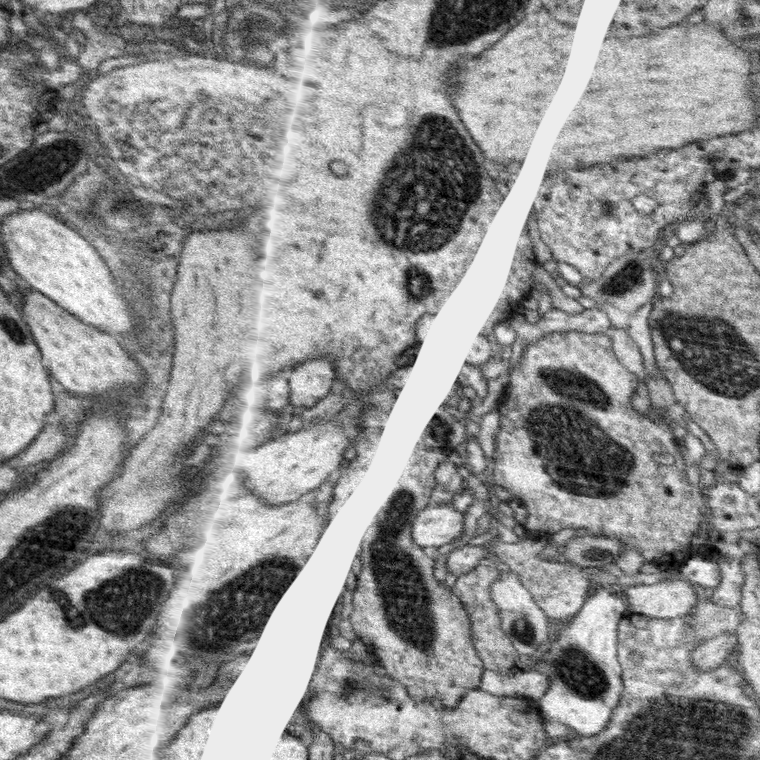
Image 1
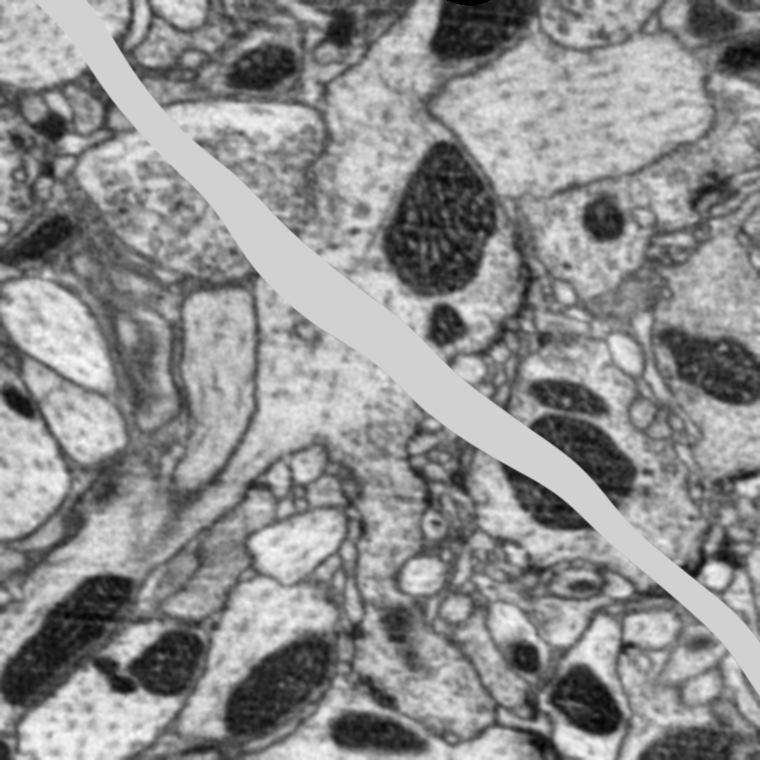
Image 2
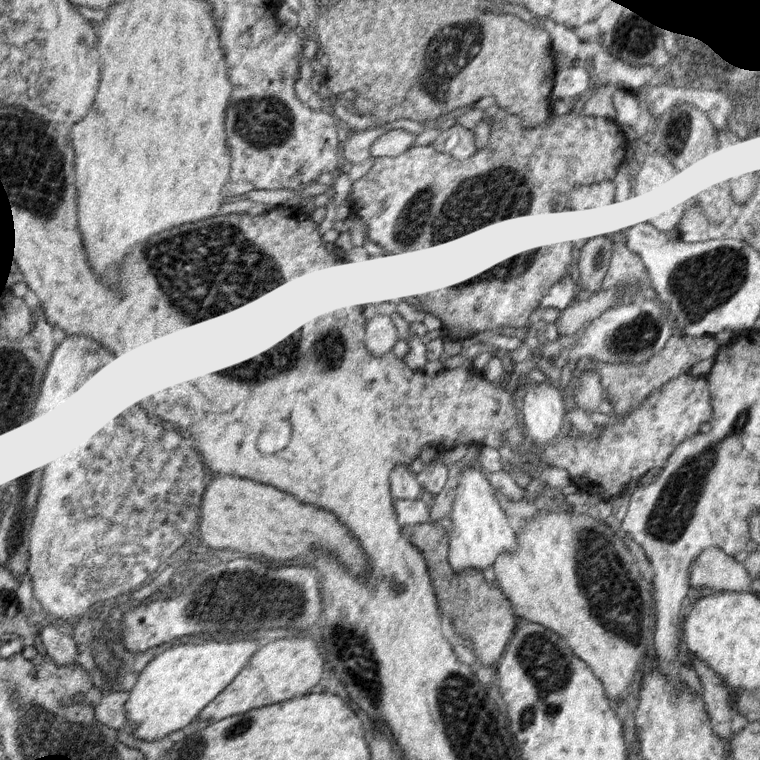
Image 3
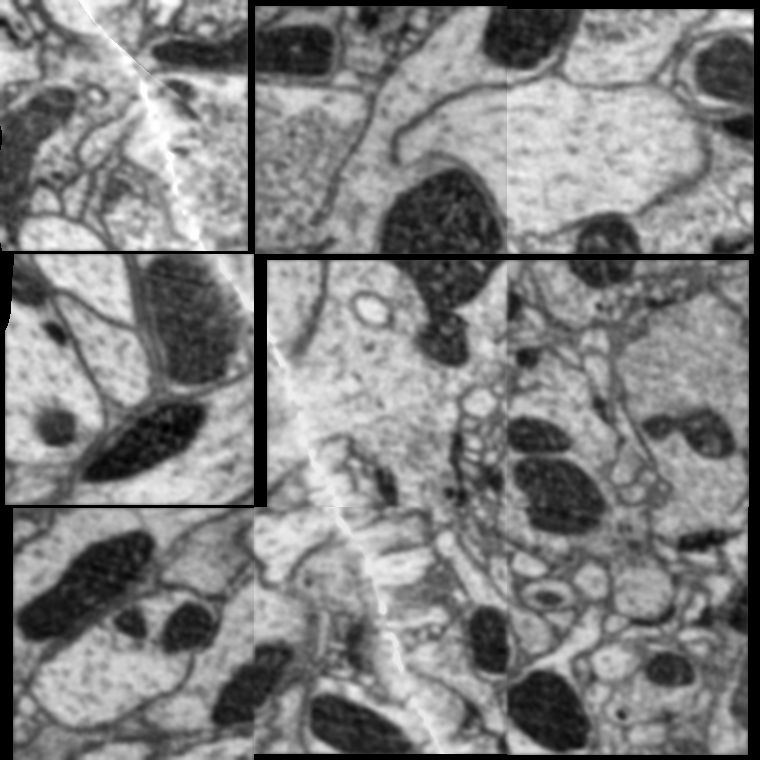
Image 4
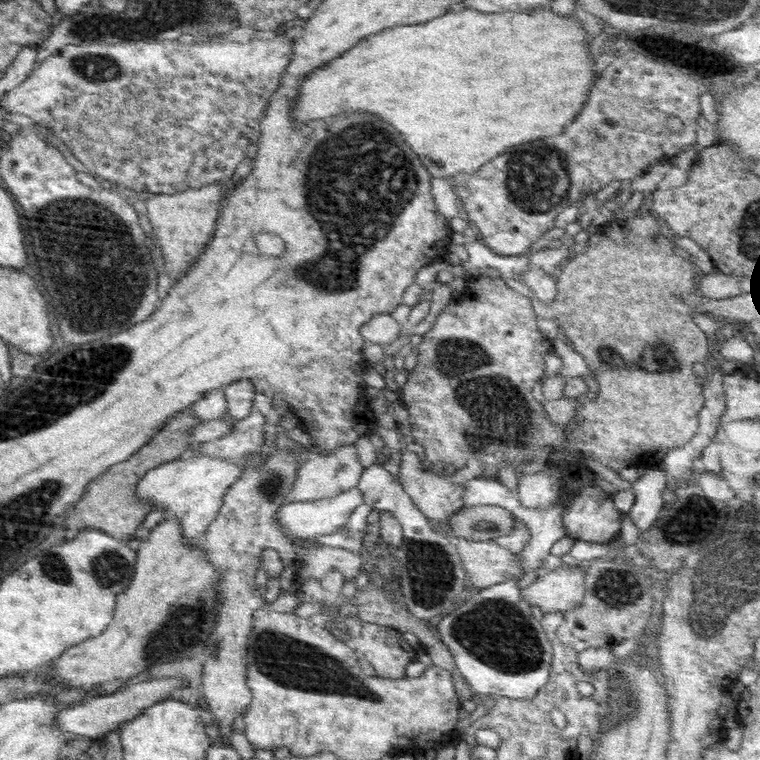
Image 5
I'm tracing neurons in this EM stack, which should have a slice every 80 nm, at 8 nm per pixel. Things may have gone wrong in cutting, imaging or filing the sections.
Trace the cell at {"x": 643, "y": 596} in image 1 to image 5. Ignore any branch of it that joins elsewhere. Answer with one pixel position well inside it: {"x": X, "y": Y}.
{"x": 562, "y": 590}

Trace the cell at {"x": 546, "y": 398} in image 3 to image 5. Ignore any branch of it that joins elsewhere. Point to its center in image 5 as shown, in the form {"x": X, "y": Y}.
{"x": 299, "y": 521}

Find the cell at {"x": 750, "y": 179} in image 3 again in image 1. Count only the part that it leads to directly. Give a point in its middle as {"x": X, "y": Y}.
{"x": 710, "y": 656}

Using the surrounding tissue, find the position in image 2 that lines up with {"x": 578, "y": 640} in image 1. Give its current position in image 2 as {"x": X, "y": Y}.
{"x": 585, "y": 671}

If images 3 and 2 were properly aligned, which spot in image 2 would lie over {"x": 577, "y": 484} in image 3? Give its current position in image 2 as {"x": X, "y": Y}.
{"x": 356, "y": 632}

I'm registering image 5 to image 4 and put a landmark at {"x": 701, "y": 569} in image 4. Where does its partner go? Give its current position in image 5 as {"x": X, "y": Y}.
{"x": 645, "y": 483}

